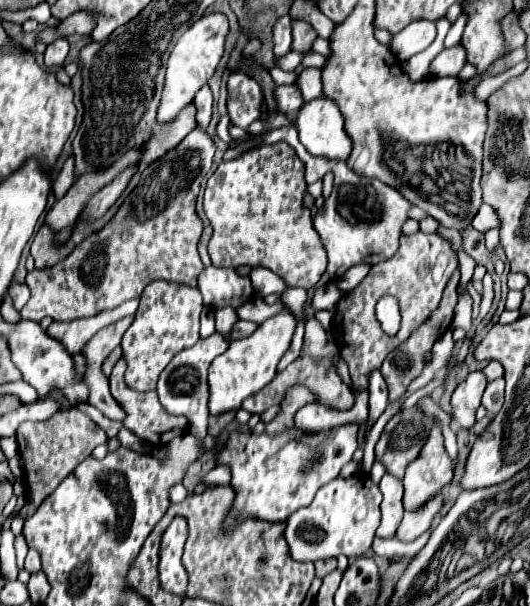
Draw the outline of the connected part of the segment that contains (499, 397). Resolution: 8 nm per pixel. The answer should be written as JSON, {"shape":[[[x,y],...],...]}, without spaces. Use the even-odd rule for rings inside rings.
{"shape":[[[503,378],[489,382],[487,388],[485,388],[483,406],[487,408],[487,412],[491,416],[495,416],[501,410],[501,406],[503,406],[503,390],[505,390],[505,380]]]}

